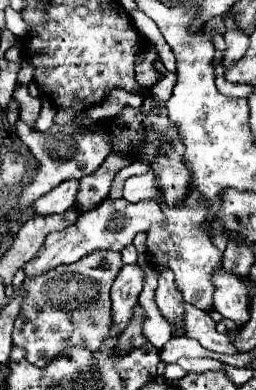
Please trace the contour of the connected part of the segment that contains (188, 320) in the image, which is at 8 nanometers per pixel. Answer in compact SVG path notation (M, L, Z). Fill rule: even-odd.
M183 301L183 323L187 337L197 339L205 349L215 351L215 353L235 353L231 343L227 343L227 335L221 335L215 331L215 321L201 309L193 307L191 303Z

